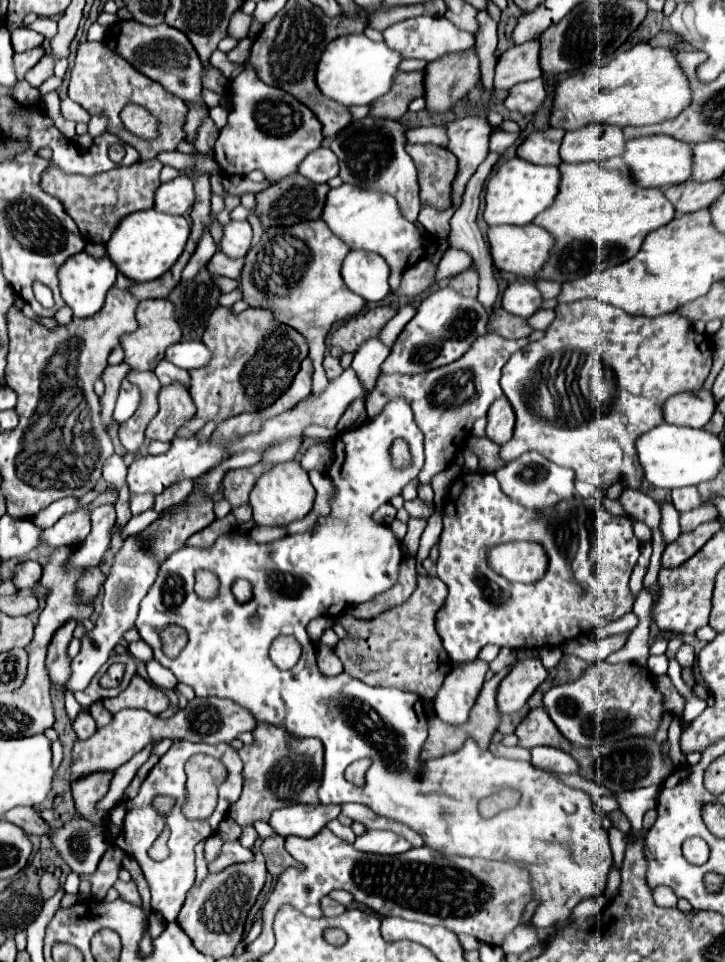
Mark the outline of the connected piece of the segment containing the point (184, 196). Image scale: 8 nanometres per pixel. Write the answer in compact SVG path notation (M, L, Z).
M182 174L170 182L164 182L156 190L154 208L166 214L186 214L192 208L194 198L194 182Z

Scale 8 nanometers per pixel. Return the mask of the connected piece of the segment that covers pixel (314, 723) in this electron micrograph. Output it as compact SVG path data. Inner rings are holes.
M392 398L376 418L364 422L362 426L358 426L358 428L354 428L354 430L340 432L340 436L336 438L336 442L334 442L334 462L332 462L332 466L328 468L328 478L332 480L332 486L334 486L334 494L332 494L332 498L330 498L332 514L330 514L328 518L324 518L324 522L322 522L322 516L320 516L310 532L284 536L284 538L274 540L274 542L268 542L268 544L254 544L254 542L248 540L248 536L242 534L242 532L228 532L228 534L220 536L218 542L216 542L212 548L208 548L208 550L200 550L200 548L192 548L192 546L184 546L184 548L176 550L176 554L170 554L170 556L162 562L162 570L160 570L160 574L158 574L158 580L156 580L154 586L150 588L148 596L142 600L140 614L138 614L138 618L136 618L136 628L138 628L140 636L142 636L142 640L148 642L148 644L154 648L154 658L156 658L164 668L172 670L174 676L178 678L178 682L192 686L194 692L196 692L196 696L230 698L230 700L238 702L240 706L248 708L260 722L268 722L268 724L286 728L288 732L292 732L292 734L298 736L298 738L306 738L306 736L320 738L322 744L324 744L324 774L322 774L322 782L320 782L320 788L318 788L318 798L320 798L322 804L344 804L344 802L360 802L360 804L366 804L368 808L372 808L372 810L374 810L376 814L380 814L380 816L394 818L394 820L398 820L398 822L408 824L414 832L422 834L422 838L424 838L424 842L426 842L428 848L434 848L434 850L438 850L438 852L444 854L444 856L454 856L454 854L458 854L458 856L478 856L478 858L502 860L502 862L514 860L514 862L524 862L524 864L540 864L540 866L528 866L528 870L534 874L534 880L536 880L536 882L534 882L536 900L540 900L540 906L536 908L536 912L534 912L534 916L532 916L532 924L534 924L536 928L548 928L548 926L554 926L558 920L568 918L570 912L572 912L572 908L574 908L578 902L582 902L584 898L588 898L588 896L596 896L596 894L602 894L602 892L604 892L606 876L608 876L608 870L610 870L610 866L612 866L612 852L610 852L610 844L608 844L608 832L600 826L600 818L598 818L598 814L594 812L594 800L592 800L592 796L586 794L586 792L582 792L582 790L578 790L578 788L572 788L572 786L564 784L562 780L558 780L556 776L552 776L552 774L548 774L548 772L542 772L542 770L534 768L530 762L510 760L510 758L498 758L498 756L494 756L490 750L482 750L474 738L468 738L468 740L464 742L464 746L462 746L458 752L450 754L450 756L442 756L442 758L436 758L436 760L426 760L426 762L422 762L422 760L420 760L420 752L422 752L422 746L424 746L424 742L426 742L426 716L422 716L422 712L420 712L420 698L418 698L416 694L412 694L412 692L404 692L404 690L396 690L396 688L372 688L372 686L366 686L364 682L360 682L360 680L356 680L356 678L352 678L352 676L348 676L348 674L344 674L344 672L338 674L338 676L334 676L334 678L324 678L324 676L320 676L316 661L316 649L314 645L312 645L312 640L310 640L308 634L306 634L306 624L308 624L312 618L316 618L316 616L338 616L342 610L346 610L346 608L350 608L350 606L354 606L354 604L360 604L360 602L368 602L368 600L372 600L376 594L380 594L380 592L384 592L384 590L388 590L388 588L394 586L396 576L398 576L398 566L400 566L400 562L402 562L402 546L400 546L400 540L392 534L392 530L390 530L388 526L382 526L382 524L378 524L378 522L372 520L372 512L378 510L382 504L386 504L392 496L398 496L398 494L402 492L402 488L418 476L418 472L422 470L422 466L424 466L424 436L420 434L420 428L418 428L416 422L414 422L414 414L412 414L408 402L406 402L404 398ZM396 438L404 438L404 440L408 440L408 444L410 444L410 452L412 452L412 456L414 456L412 466L410 466L408 470L400 470L400 472L392 468L390 454L388 454L388 448L390 448L390 444L392 444ZM202 568L214 572L214 574L220 578L220 594L218 594L216 600L200 600L200 598L194 594L194 572L196 572L196 570L202 570ZM236 578L246 578L246 580L250 580L252 586L254 586L254 598L252 598L250 602L246 602L246 604L238 604L236 598L234 598L232 592L230 592L230 586L232 586L232 582L234 582ZM170 624L176 624L176 626L180 626L180 628L184 628L184 630L188 632L188 644L184 646L184 650L182 650L176 658L168 658L168 656L164 656L164 652L162 652L162 638L160 638L160 632L162 632L164 628L168 628ZM280 634L282 634L282 636L294 636L294 638L302 644L302 656L300 656L298 664L292 666L290 670L280 670L280 668L270 660L270 656L268 656L272 638L276 638L276 636L280 636ZM360 758L370 758L370 760L372 760L372 766L370 766L370 770L366 772L366 782L364 782L364 786L356 786L356 784L350 784L350 782L344 780L344 768L350 766L352 762L360 760ZM390 760L400 762L400 768L396 768L396 770L392 772L392 770L388 768L388 762L390 762ZM502 788L512 788L512 790L518 790L518 792L522 794L518 806L514 806L514 808L510 808L510 810L506 810L506 812L500 812L500 814L496 814L496 816L492 816L492 818L482 818L480 812L478 812L478 802L480 802L482 798L486 798L486 796L490 796L490 794L502 790Z

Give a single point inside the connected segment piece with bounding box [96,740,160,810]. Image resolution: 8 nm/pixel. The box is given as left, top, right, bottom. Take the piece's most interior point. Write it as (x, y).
(123, 777)

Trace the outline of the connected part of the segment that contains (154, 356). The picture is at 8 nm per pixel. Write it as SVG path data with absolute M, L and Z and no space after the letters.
M142 300L136 310L138 330L124 334L122 348L124 348L124 362L132 370L154 370L154 366L164 358L168 346L182 342L182 328L176 322L174 304L168 300Z

